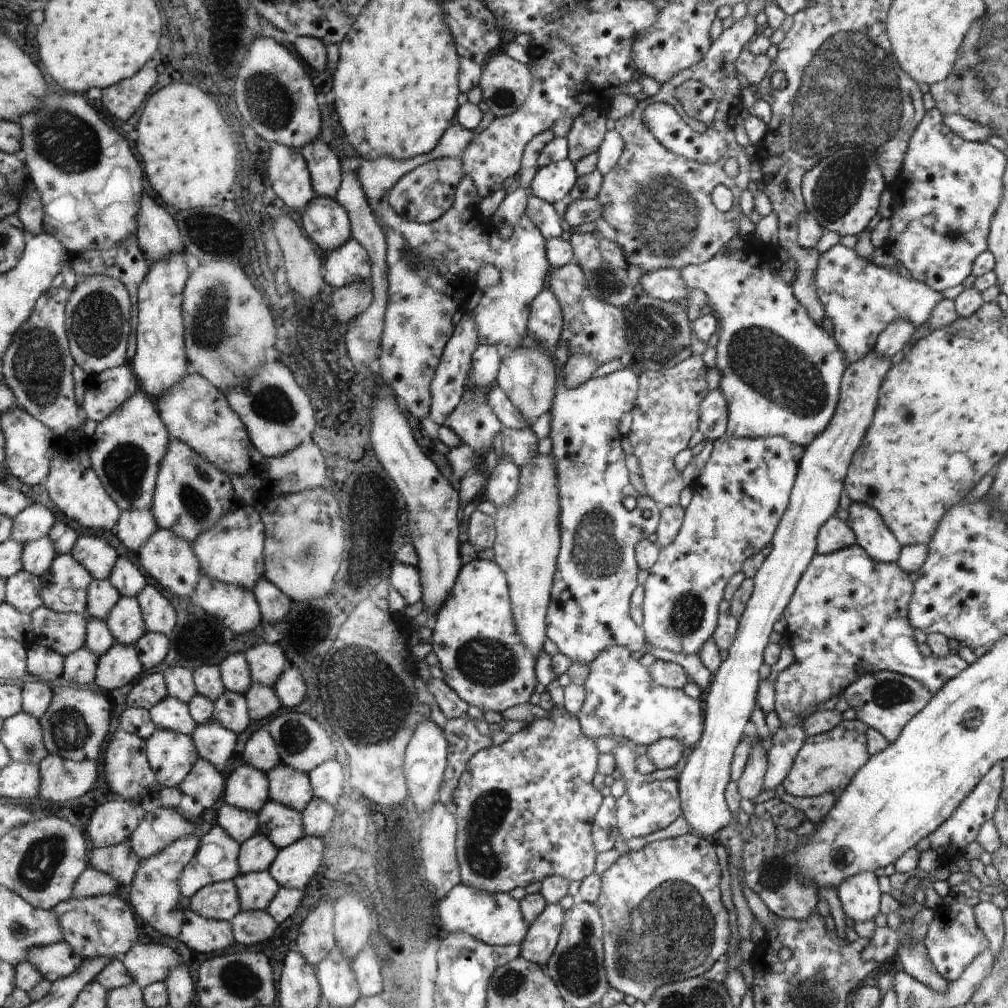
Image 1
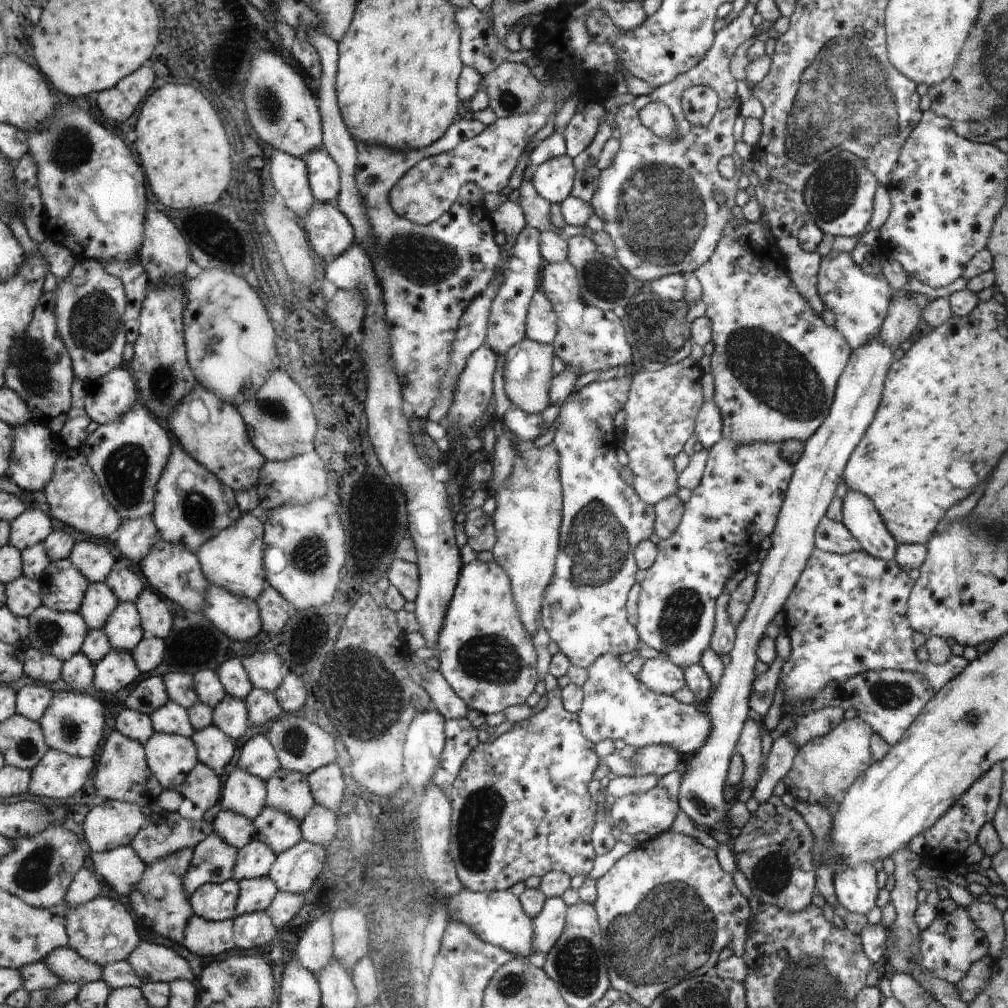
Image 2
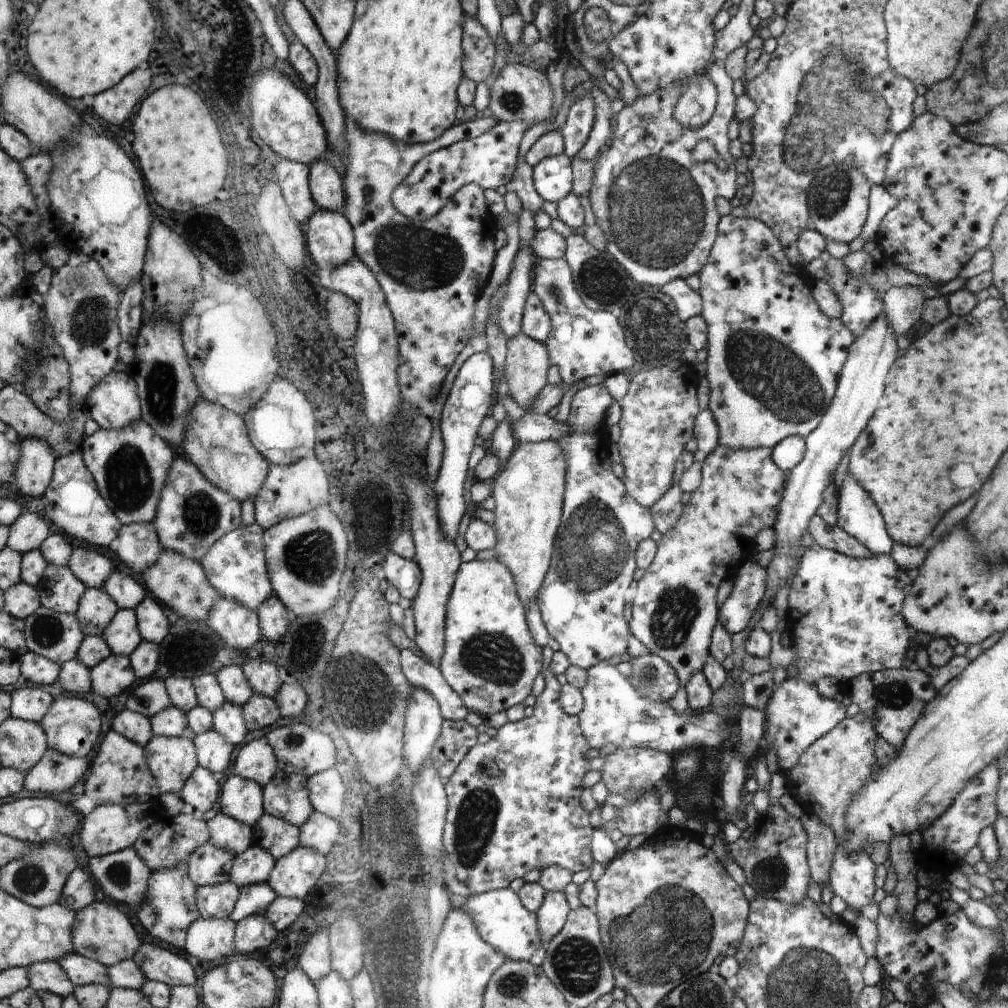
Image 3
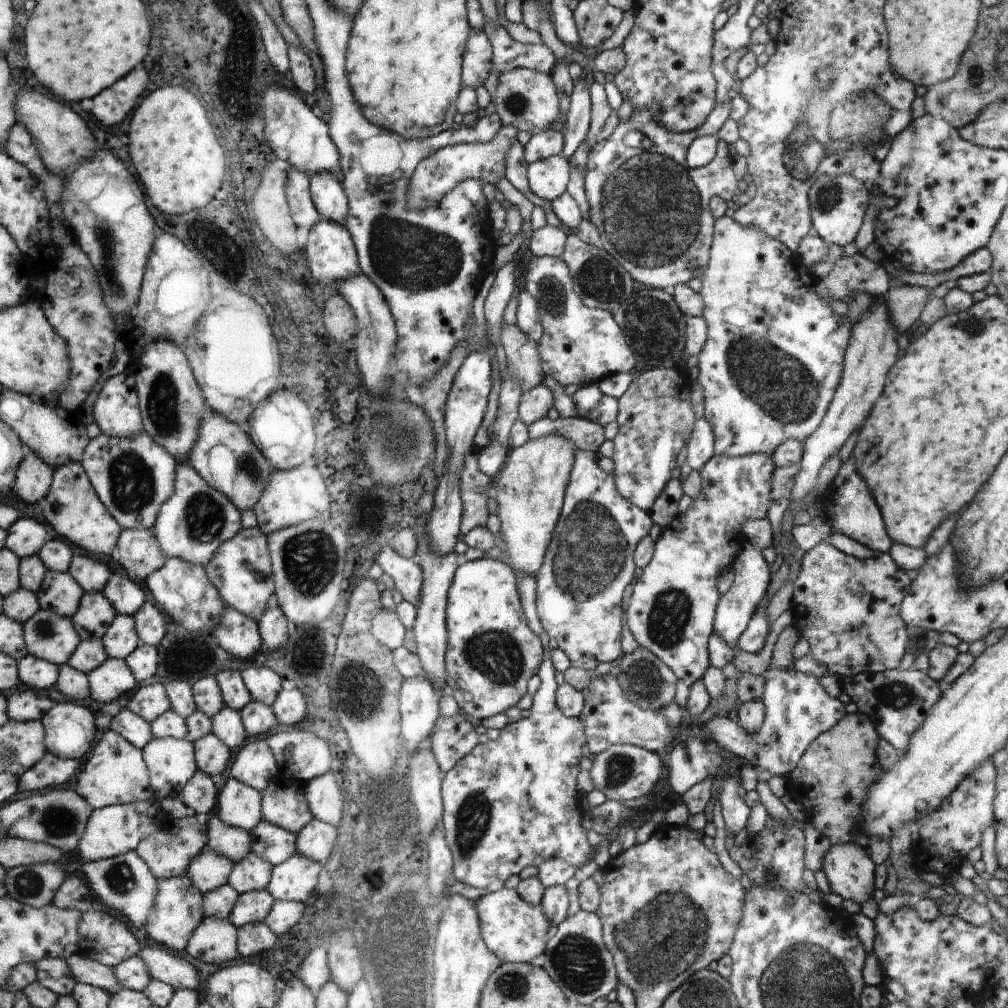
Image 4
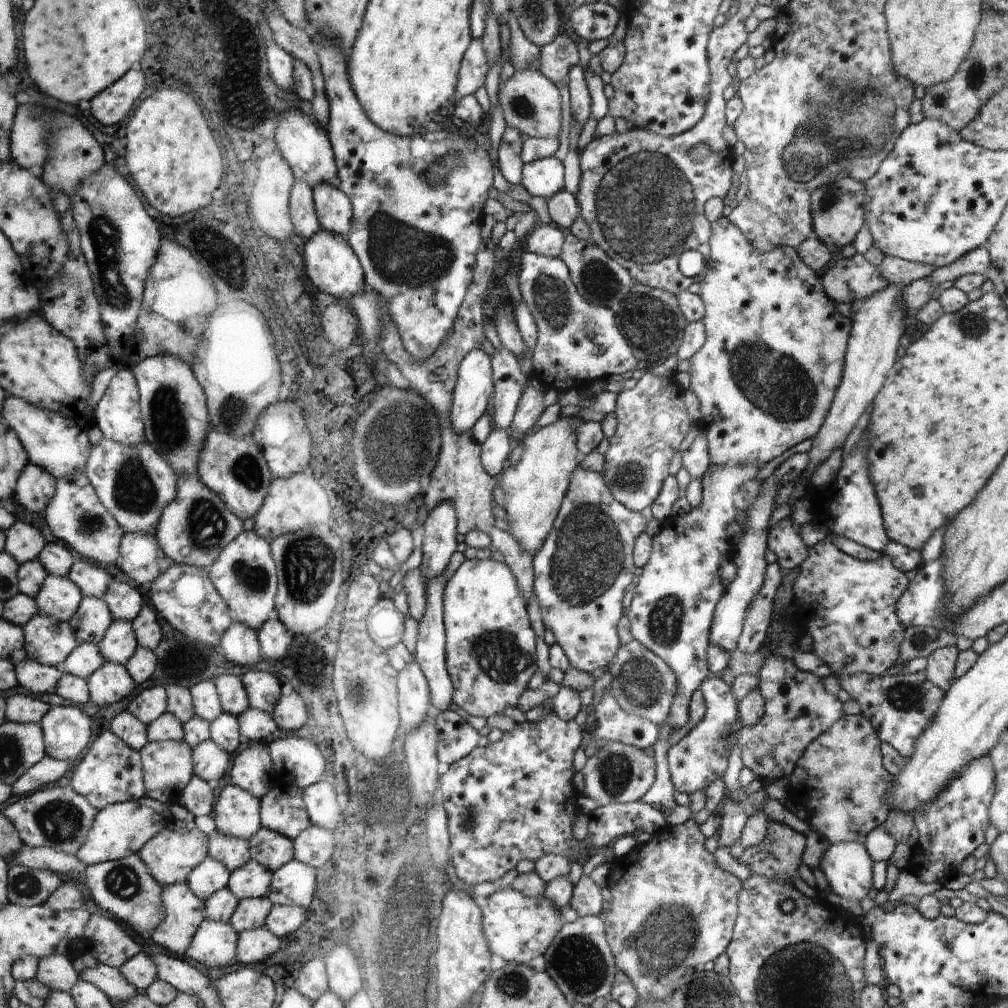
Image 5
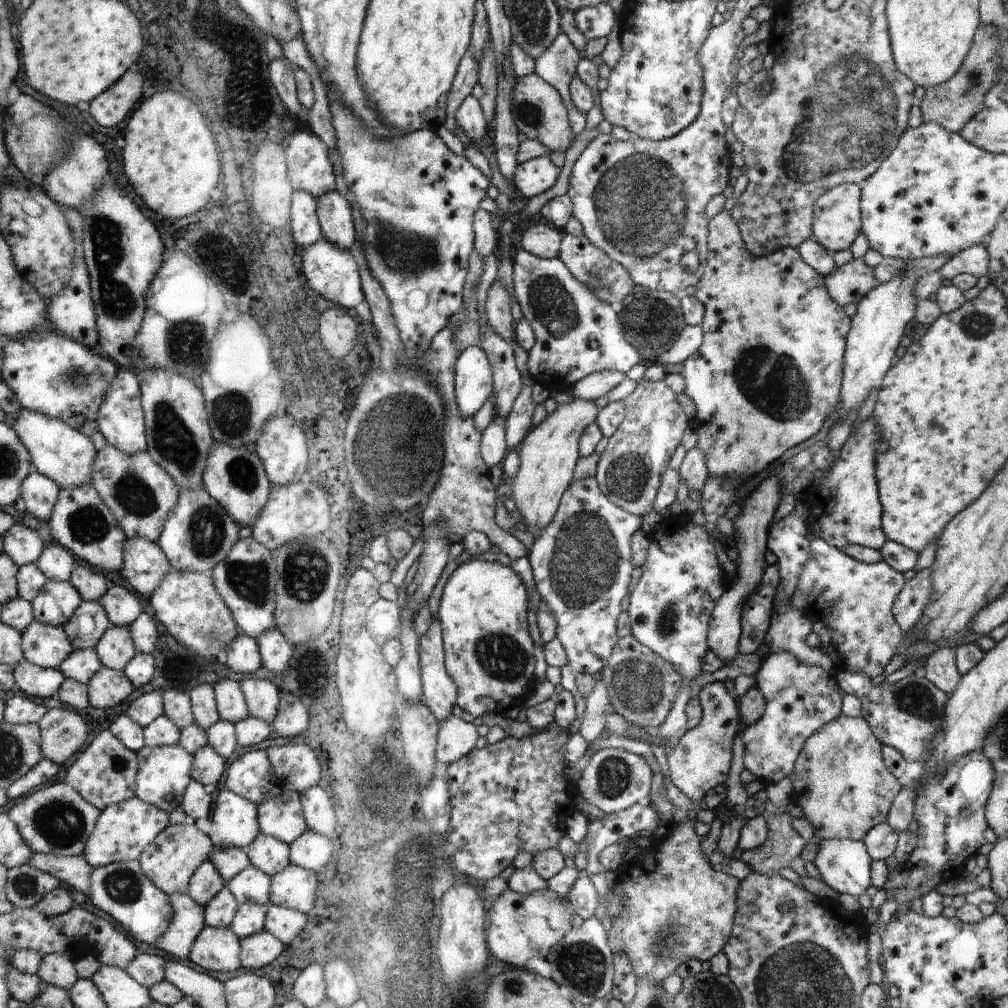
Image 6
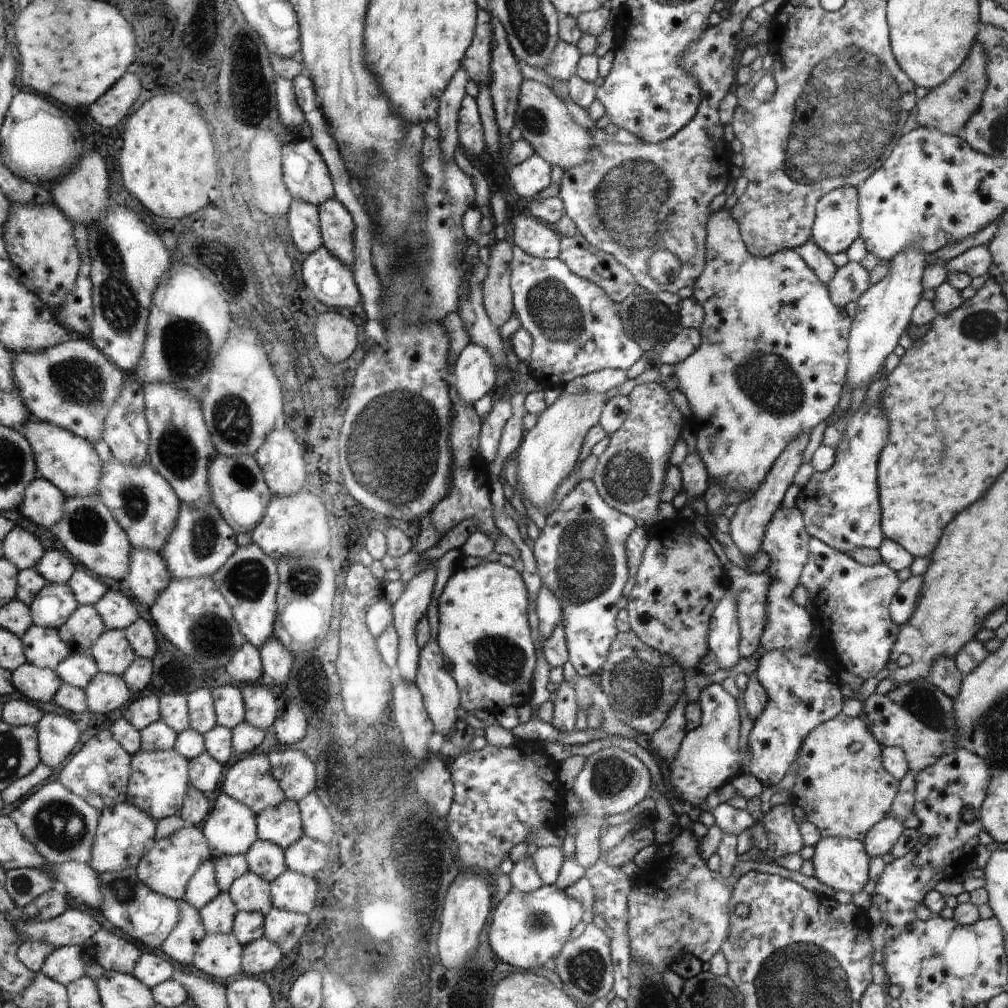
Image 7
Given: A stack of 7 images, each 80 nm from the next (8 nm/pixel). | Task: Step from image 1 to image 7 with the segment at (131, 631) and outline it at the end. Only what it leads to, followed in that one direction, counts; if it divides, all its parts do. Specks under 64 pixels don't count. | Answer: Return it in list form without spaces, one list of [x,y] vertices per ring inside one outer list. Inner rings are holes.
[[[105,630],[95,640],[90,655],[95,659],[99,672],[122,676],[132,664],[135,651],[127,639],[125,630]]]

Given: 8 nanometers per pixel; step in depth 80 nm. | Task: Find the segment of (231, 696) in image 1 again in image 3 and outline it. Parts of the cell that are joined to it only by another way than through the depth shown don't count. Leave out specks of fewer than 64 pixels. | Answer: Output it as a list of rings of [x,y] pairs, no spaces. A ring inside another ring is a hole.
[[[227,701],[222,707],[212,713],[214,717],[213,729],[221,734],[234,746],[244,742],[244,736],[249,732],[247,729],[242,707]]]

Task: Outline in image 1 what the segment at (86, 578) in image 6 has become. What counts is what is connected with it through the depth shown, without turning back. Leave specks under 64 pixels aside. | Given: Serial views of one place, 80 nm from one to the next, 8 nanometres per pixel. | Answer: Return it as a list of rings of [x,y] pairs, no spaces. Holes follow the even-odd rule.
[[[82,534],[71,550],[72,556],[94,579],[108,579],[119,556],[104,538],[96,534]]]

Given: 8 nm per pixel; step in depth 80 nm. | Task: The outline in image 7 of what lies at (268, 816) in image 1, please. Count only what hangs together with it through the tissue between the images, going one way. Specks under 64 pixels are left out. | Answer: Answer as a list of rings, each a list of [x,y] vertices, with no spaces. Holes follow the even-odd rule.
[[[256,840],[245,856],[248,868],[269,883],[287,870],[285,849],[274,843]]]

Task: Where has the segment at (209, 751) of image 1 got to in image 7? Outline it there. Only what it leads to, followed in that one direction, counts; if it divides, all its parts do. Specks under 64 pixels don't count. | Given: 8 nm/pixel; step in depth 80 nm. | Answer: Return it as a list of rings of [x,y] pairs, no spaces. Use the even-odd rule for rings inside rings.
[[[205,750],[196,759],[190,760],[190,787],[200,792],[212,792],[222,778],[223,766]]]

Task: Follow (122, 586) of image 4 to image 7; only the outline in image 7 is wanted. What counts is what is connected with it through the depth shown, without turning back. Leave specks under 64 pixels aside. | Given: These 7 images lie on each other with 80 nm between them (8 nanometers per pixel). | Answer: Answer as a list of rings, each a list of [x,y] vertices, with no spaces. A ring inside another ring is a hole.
[[[108,588],[94,608],[103,617],[106,630],[125,630],[139,617],[136,606],[127,592]]]

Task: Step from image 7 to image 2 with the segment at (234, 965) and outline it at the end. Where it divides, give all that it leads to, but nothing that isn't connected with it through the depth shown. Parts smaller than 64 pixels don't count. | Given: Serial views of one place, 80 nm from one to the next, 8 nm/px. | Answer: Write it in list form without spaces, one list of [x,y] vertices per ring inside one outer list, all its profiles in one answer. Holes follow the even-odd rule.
[[[192,915],[186,928],[183,945],[202,958],[211,959],[234,950],[232,919],[209,921],[202,916]]]

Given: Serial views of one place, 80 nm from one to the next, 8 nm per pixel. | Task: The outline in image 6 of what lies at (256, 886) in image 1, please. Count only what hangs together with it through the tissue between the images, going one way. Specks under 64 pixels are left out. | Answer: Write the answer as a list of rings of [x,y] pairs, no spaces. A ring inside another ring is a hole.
[[[251,902],[239,904],[230,926],[232,932],[241,939],[247,939],[250,935],[264,931],[268,906]]]

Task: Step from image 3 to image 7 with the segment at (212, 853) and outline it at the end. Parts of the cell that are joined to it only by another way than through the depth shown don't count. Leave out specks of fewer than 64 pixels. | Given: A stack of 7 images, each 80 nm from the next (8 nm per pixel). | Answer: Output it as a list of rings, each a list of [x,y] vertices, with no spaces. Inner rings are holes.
[[[208,860],[202,864],[199,870],[195,872],[194,878],[187,884],[186,894],[182,900],[199,911],[213,898],[216,898],[220,891],[217,885],[214,864],[212,860]]]

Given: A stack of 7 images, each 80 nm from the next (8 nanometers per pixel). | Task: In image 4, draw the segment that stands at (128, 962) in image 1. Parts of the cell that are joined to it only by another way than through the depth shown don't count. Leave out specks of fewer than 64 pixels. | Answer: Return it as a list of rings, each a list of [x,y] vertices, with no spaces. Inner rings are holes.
[[[144,946],[139,956],[152,979],[169,984],[173,989],[197,990],[200,977],[196,969],[185,959],[166,952],[162,948]]]

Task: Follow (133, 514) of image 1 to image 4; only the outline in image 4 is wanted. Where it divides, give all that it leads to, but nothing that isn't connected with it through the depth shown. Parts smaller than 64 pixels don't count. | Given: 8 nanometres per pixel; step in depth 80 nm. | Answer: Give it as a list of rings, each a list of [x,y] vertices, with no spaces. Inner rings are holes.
[[[153,528],[123,529],[118,545],[118,562],[125,568],[129,578],[141,585],[167,561]]]

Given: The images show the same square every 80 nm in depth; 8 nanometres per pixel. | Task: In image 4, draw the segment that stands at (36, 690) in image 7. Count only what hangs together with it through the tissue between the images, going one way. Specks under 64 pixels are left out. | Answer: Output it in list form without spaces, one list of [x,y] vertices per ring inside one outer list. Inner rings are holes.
[[[32,654],[19,662],[21,680],[37,691],[46,691],[58,682],[59,667]]]

